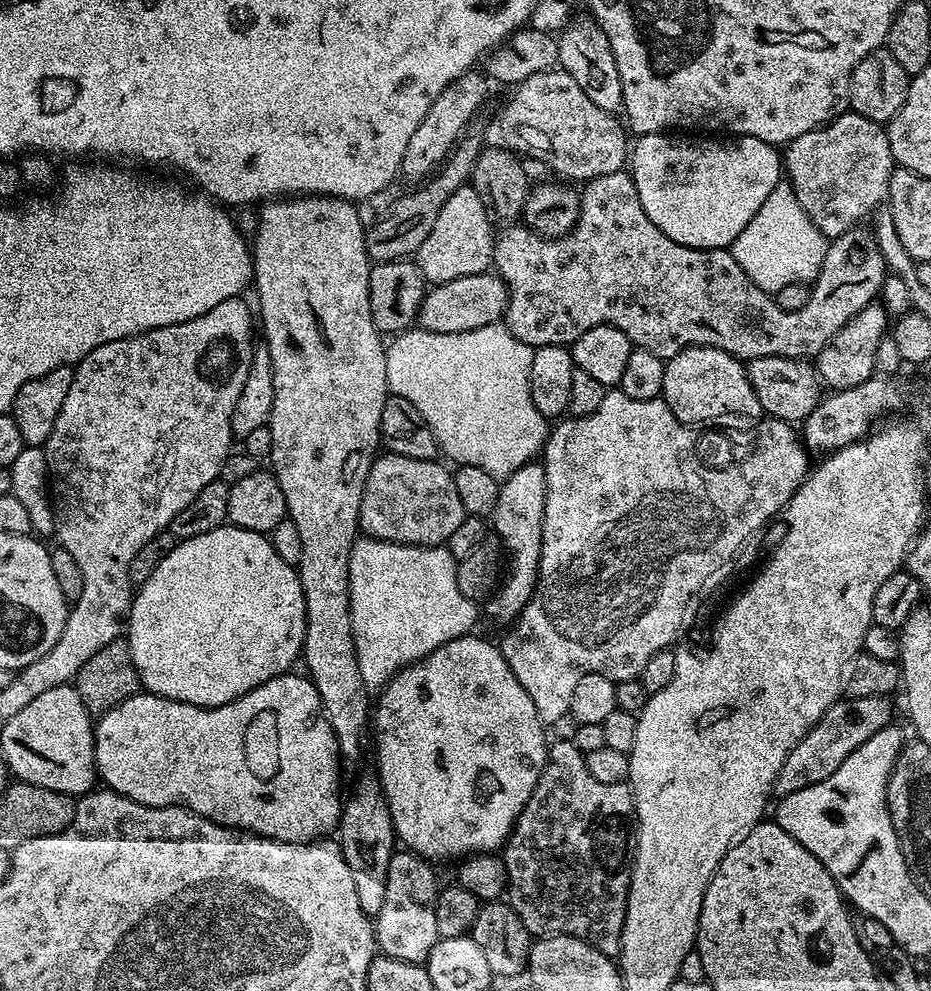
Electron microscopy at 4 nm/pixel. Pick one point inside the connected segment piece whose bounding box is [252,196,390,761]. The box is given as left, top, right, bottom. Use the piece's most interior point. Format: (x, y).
(311, 270)

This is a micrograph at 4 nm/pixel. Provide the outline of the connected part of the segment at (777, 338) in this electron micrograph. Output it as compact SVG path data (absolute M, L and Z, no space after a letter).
M624 170L614 174L602 174L583 185L580 192L578 222L565 236L559 236L557 240L548 240L545 236L531 232L527 226L508 226L505 228L508 229L501 236L499 233L492 245L492 268L495 275L499 276L501 282L508 288L508 308L504 312L502 320L510 330L510 334L514 334L514 338L518 338L518 342L526 342L534 350L542 346L558 346L559 344L570 346L575 340L582 338L582 334L586 334L586 330L594 330L594 326L609 324L618 330L622 330L622 334L626 334L626 338L630 338L633 346L642 350L650 350L650 354L654 354L665 362L687 348L717 348L736 357L741 362L749 362L752 359L766 358L767 356L781 356L794 360L815 358L832 341L834 334L838 334L838 330L842 330L842 326L846 326L846 322L850 322L850 318L854 318L854 314L858 314L858 310L862 310L867 304L873 303L879 297L880 288L884 285L886 275L882 250L875 235L869 229L867 232L867 227L857 226L851 228L846 234L835 237L829 243L826 258L822 262L822 270L814 282L806 306L802 306L796 312L780 308L775 299L758 287L748 277L746 270L742 270L742 266L738 266L738 262L732 257L728 248L691 248L685 244L674 242L674 238L662 234L662 230L658 230L658 226L654 226L654 222L650 222L650 214L646 214L646 210L642 210L642 198L638 198L638 190L634 186L631 175Z

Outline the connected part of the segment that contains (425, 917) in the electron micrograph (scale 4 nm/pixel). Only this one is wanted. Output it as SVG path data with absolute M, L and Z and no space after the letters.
M407 850L393 851L390 858L390 870L386 874L386 898L382 901L382 910L374 917L374 931L376 933L376 946L383 955L398 958L402 962L411 964L424 964L428 959L430 950L441 939L438 934L438 922L434 918L434 902L438 891L436 872L431 863L424 857Z

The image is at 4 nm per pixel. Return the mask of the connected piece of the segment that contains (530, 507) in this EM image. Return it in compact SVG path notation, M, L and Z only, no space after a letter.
M533 462L519 468L500 485L498 503L494 505L490 517L490 528L503 543L506 564L508 560L508 577L503 577L502 583L492 592L486 606L489 618L497 620L503 626L511 625L515 621L520 611L531 602L536 589L542 558L542 518L545 506L546 474L543 463Z

